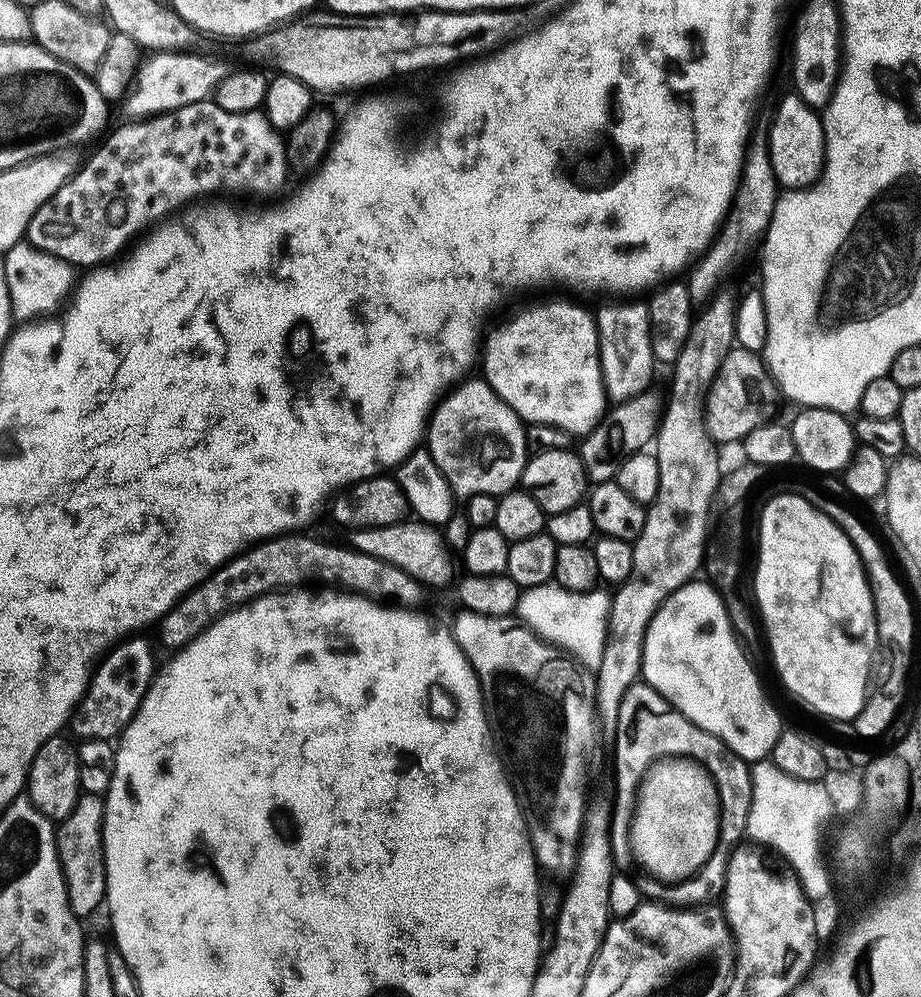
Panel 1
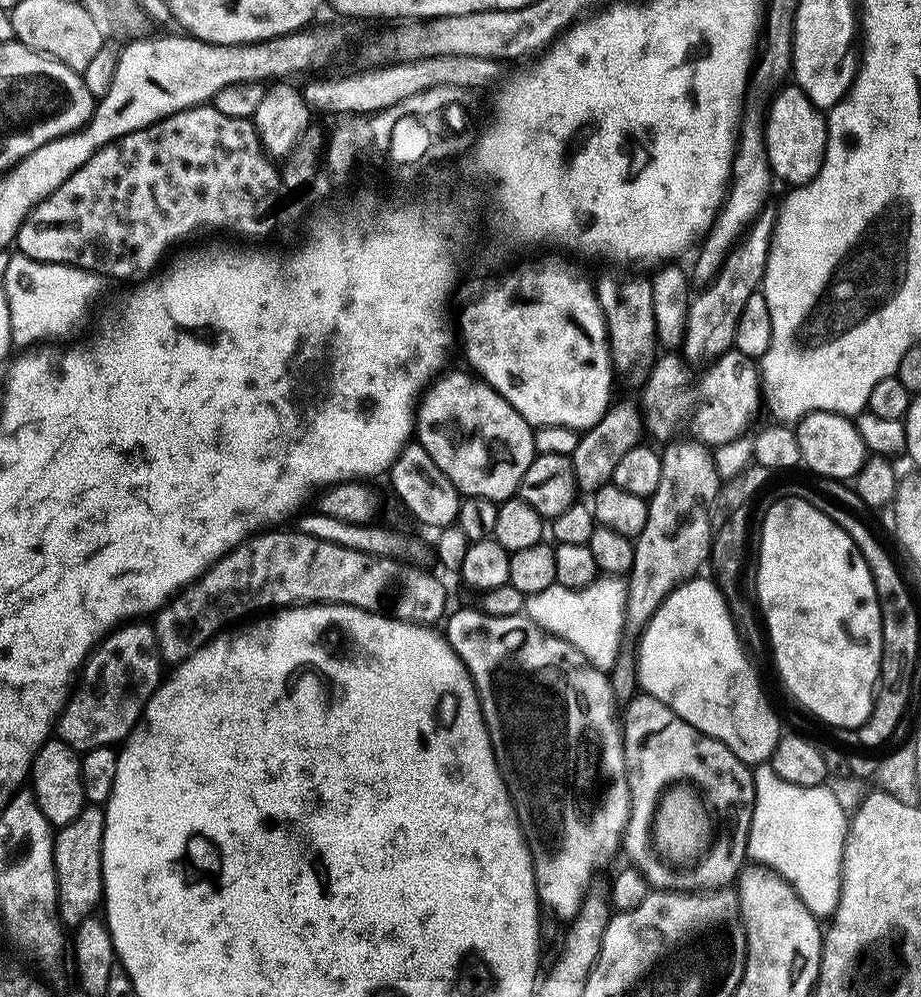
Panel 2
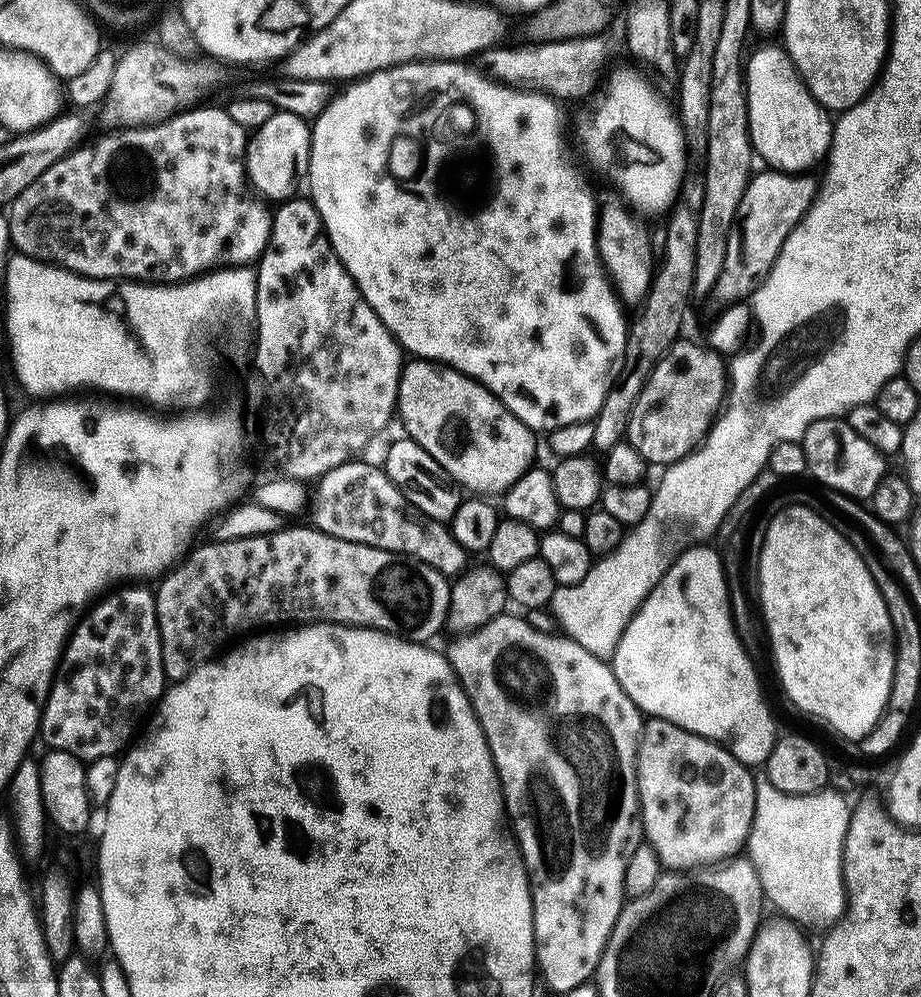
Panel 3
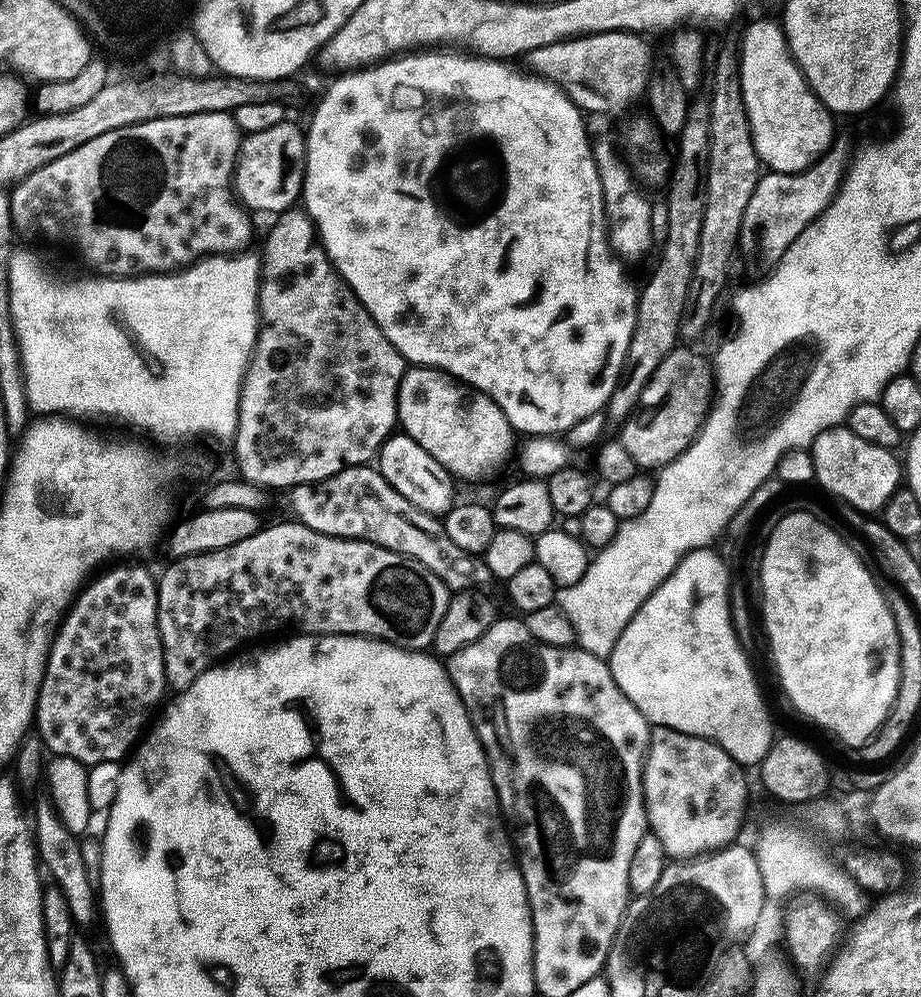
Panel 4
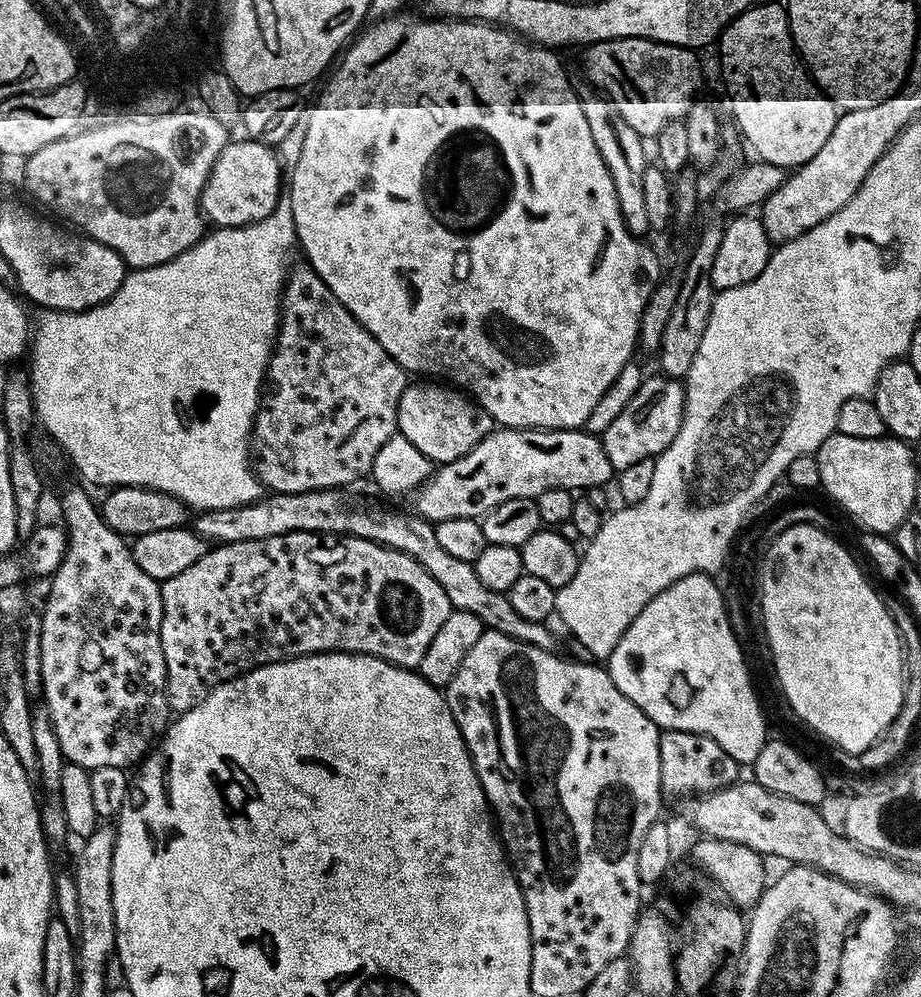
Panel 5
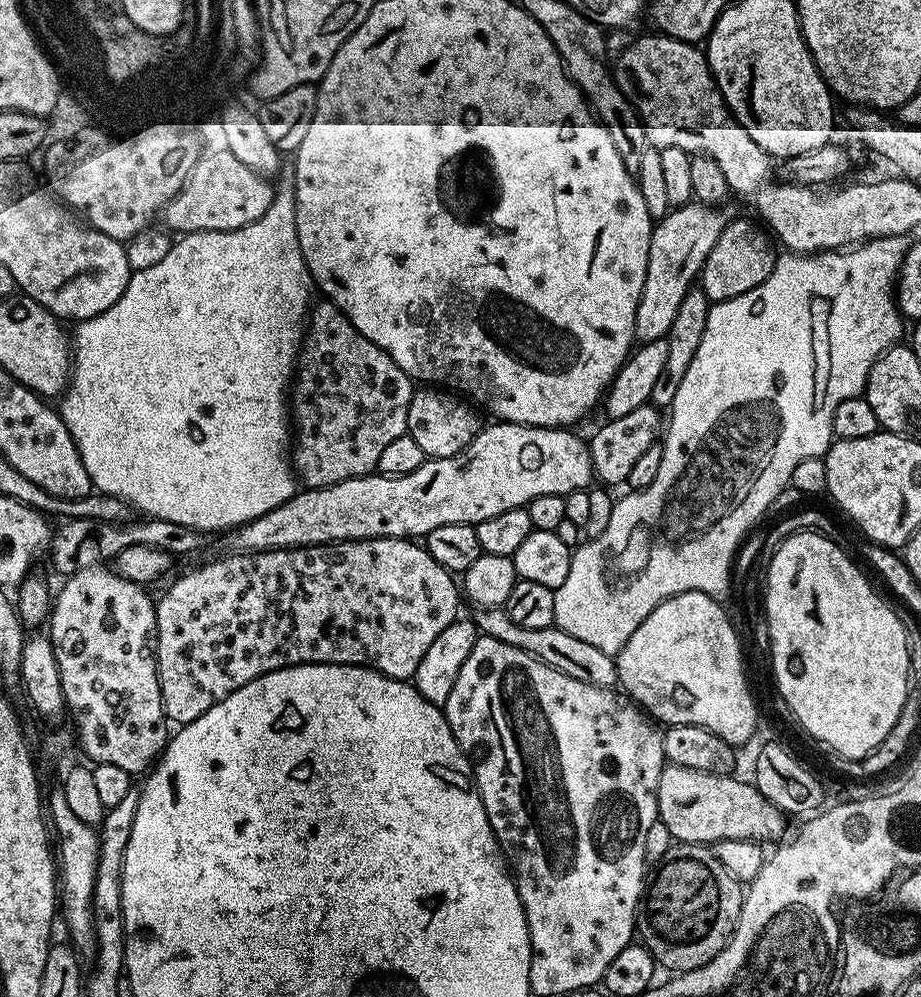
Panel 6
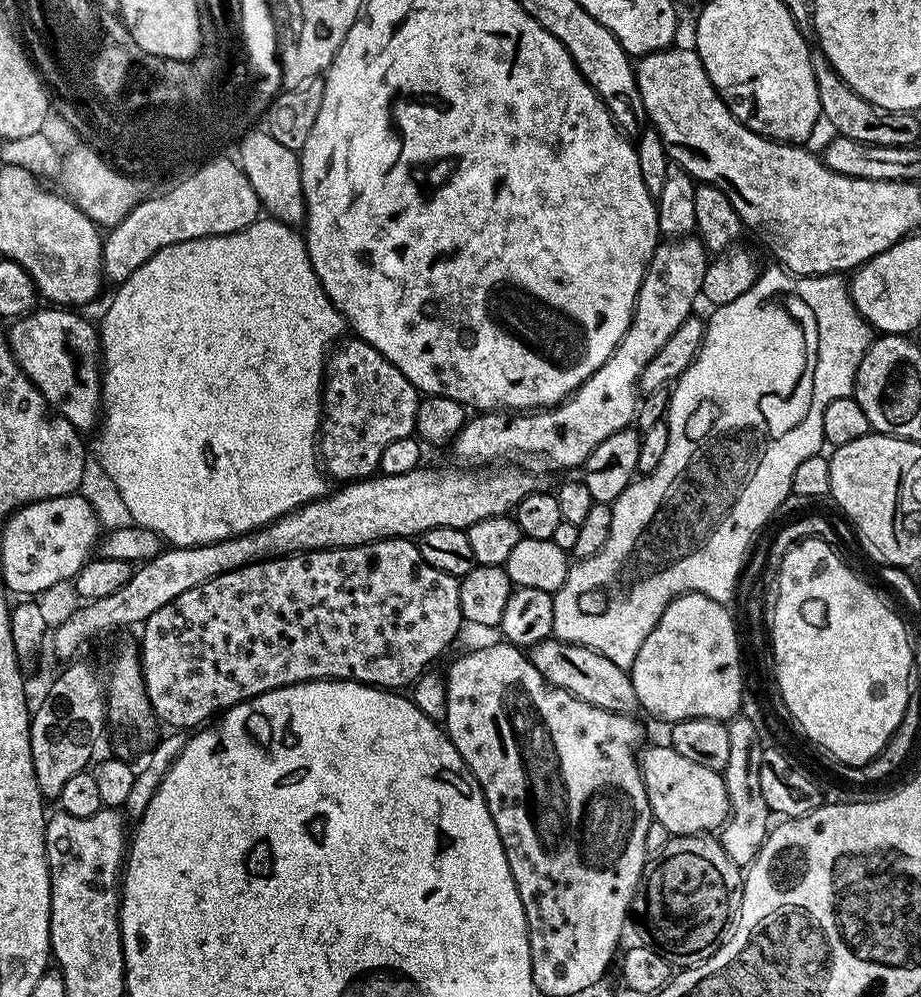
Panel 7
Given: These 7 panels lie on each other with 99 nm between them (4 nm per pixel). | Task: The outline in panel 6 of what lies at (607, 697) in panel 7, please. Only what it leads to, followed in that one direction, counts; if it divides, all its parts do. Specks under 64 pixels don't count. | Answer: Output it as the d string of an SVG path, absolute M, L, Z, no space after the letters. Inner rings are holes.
M486 608L475 614L477 616L474 616L474 623L483 635L498 638L498 642L506 642L506 646L518 646L518 650L526 650L526 654L546 662L546 666L554 666L554 670L562 670L562 674L578 678L578 682L590 682L590 686L603 688L612 688L617 683L615 659L598 650L598 646L590 646L590 642L574 638L574 634L566 634L555 626L542 630L526 630L526 626L518 626L518 622L509 618L504 608Z

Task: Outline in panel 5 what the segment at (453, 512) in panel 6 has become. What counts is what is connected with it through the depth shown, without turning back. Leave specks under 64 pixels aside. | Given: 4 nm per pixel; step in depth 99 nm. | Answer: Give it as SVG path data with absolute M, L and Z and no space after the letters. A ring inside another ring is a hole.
M497 427L464 457L448 464L441 464L428 477L422 487L416 489L414 511L425 520L437 521L446 518L477 518L484 516L494 506L510 502L510 498L534 498L542 490L566 488L569 490L587 490L594 487L611 485L614 469L604 449L604 441L599 435L587 430L569 430L567 428L506 428Z

